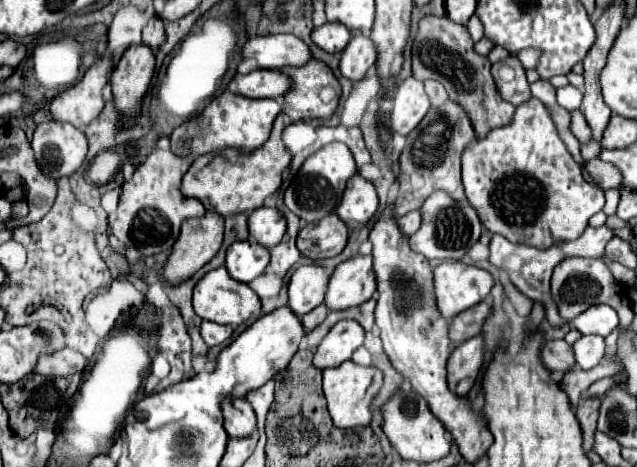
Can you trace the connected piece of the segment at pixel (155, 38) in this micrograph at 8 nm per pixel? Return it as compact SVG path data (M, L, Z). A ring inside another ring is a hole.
M152 16L150 22L148 22L148 26L142 30L142 42L144 42L148 48L152 48L152 50L156 52L156 50L164 44L164 40L166 40L164 22L158 20L156 16Z

